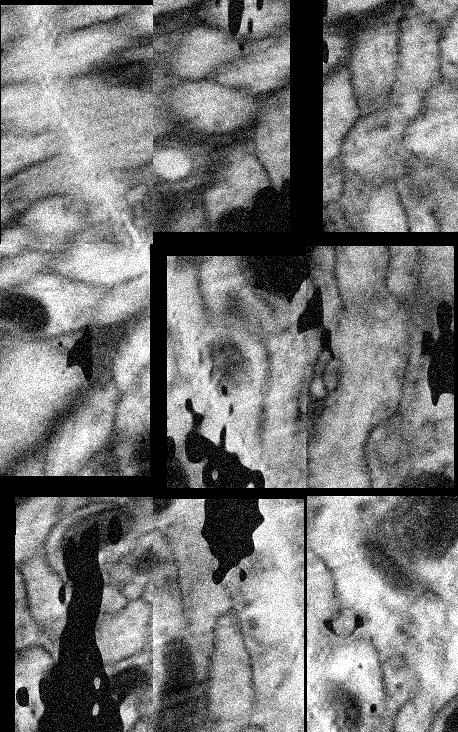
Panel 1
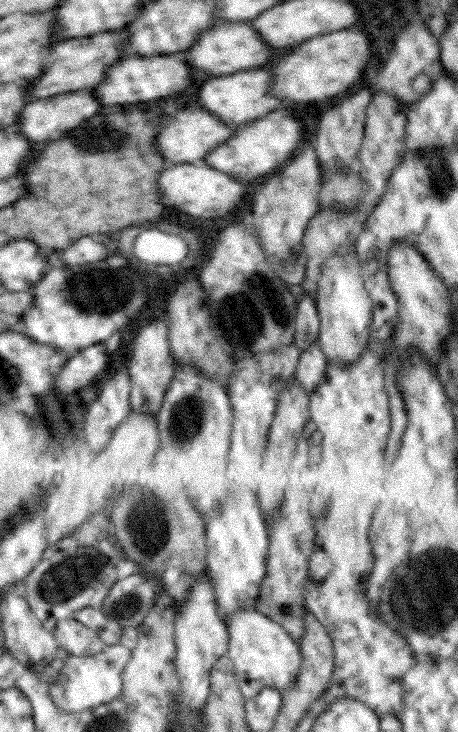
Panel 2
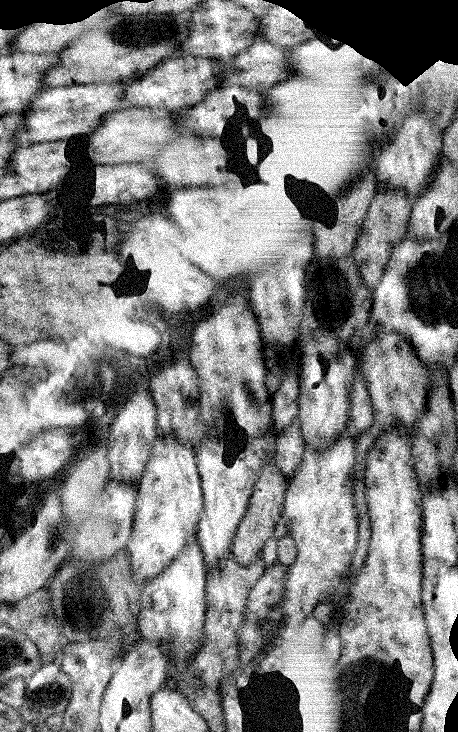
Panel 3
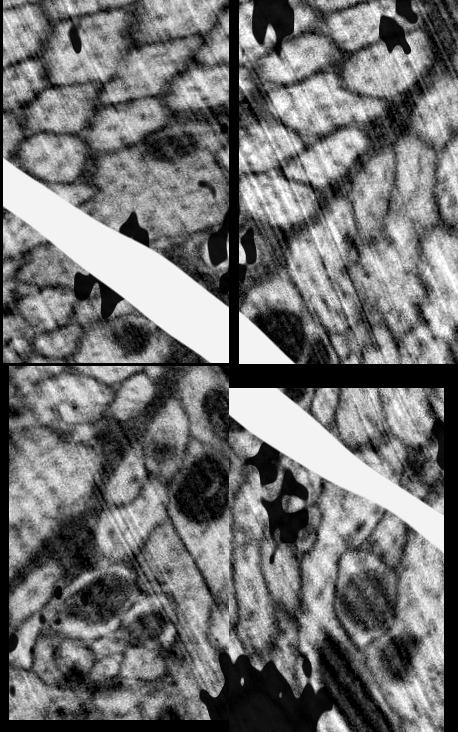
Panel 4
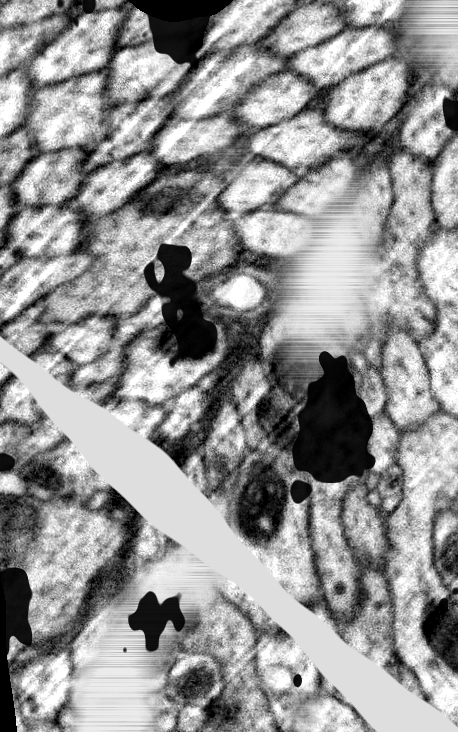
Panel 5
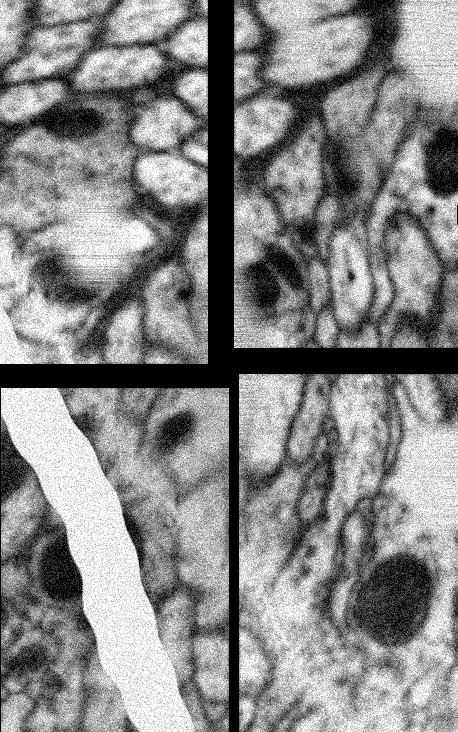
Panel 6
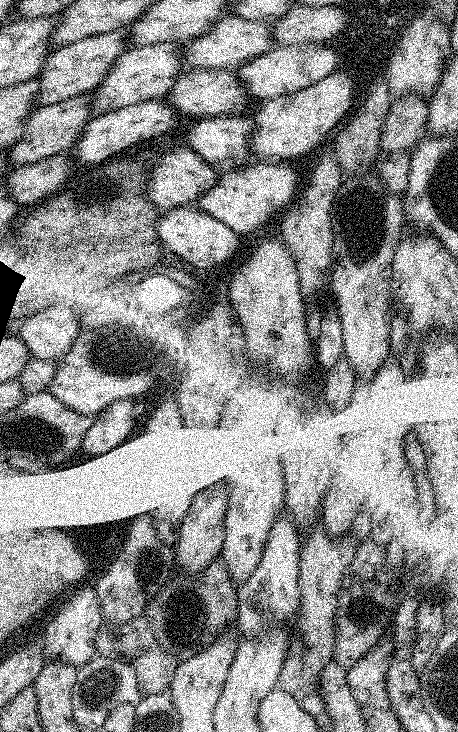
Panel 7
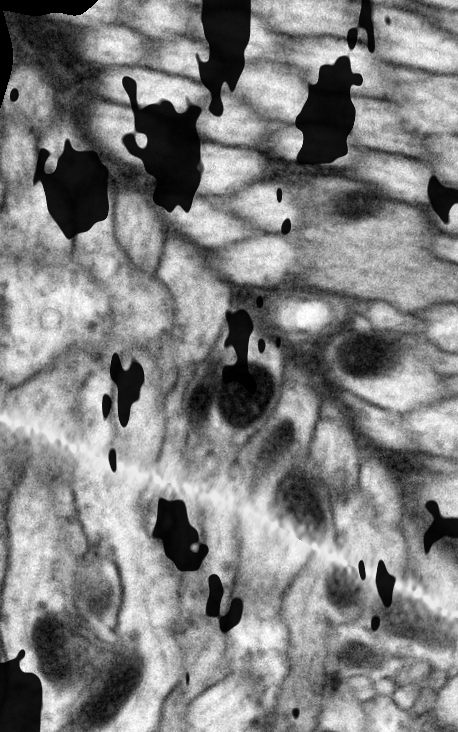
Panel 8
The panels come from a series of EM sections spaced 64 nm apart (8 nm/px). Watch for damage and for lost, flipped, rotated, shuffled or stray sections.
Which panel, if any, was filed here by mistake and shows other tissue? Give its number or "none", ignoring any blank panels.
none

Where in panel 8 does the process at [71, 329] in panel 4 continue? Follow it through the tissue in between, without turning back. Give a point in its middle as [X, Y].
[445, 364]

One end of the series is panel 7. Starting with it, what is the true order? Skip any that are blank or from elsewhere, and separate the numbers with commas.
7, 3, 6, 2, 1, 8, 5, 4

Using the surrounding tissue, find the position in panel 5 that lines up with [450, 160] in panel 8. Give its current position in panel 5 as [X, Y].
[48, 180]

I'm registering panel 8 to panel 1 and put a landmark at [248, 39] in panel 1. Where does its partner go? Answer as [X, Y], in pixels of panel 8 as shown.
[232, 194]

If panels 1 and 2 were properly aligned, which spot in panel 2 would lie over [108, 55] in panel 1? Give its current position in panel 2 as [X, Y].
[91, 120]

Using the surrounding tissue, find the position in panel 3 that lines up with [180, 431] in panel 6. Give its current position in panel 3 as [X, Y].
[167, 510]

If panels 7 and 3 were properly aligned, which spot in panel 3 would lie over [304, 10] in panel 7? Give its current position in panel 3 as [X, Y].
[286, 84]

